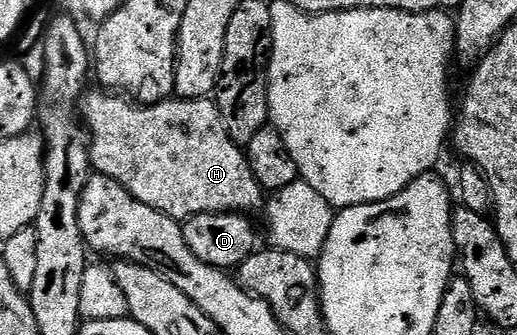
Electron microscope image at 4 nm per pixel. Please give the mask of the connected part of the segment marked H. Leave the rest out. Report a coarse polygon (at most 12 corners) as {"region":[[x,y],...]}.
{"region":[[86,95],[92,171],[176,220],[265,191],[211,98]]}

